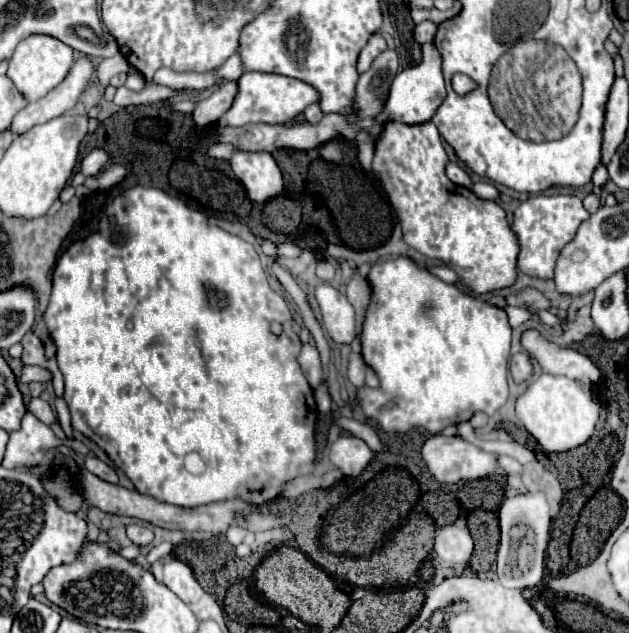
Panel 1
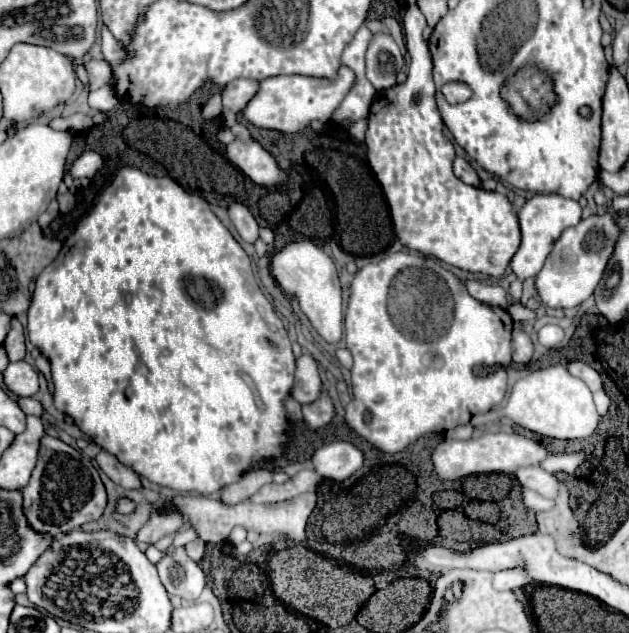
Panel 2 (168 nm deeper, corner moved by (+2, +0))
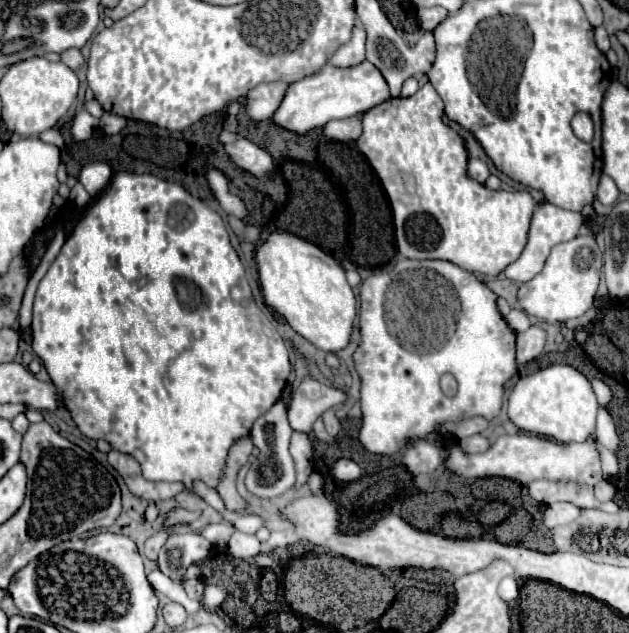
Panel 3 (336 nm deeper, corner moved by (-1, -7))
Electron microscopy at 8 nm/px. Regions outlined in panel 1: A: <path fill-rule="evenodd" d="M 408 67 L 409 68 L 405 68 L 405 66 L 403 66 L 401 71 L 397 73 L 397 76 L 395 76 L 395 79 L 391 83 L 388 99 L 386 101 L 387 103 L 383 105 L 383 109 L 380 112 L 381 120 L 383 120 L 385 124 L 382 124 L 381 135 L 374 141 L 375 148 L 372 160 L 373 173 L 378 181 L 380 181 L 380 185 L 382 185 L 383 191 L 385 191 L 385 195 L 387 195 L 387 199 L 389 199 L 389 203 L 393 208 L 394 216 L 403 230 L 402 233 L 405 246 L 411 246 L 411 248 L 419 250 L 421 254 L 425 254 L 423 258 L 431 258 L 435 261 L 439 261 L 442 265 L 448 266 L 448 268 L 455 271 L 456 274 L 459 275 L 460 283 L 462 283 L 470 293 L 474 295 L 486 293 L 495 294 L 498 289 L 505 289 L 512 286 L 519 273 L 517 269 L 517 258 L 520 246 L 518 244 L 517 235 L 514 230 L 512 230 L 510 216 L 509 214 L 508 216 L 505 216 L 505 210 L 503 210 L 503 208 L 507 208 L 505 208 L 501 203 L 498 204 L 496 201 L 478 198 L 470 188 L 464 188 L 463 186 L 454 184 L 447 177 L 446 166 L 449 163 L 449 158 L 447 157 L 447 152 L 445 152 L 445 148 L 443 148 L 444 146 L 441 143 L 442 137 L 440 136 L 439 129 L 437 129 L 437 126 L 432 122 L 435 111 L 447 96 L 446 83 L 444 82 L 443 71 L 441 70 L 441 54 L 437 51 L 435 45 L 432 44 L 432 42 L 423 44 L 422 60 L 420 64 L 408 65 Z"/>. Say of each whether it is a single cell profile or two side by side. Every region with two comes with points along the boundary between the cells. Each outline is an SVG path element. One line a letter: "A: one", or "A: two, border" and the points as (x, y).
A: two, border (431, 121), (404, 123), (395, 119), (388, 119), (385, 122)

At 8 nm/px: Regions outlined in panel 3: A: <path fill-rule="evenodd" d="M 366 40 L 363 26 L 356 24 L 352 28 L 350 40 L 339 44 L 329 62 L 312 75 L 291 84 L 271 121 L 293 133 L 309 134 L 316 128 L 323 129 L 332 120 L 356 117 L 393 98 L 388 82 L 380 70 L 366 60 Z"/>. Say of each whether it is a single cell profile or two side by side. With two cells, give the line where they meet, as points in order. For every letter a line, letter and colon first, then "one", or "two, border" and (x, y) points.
A: two, border (365, 60), (345, 67), (335, 66), (328, 62)

